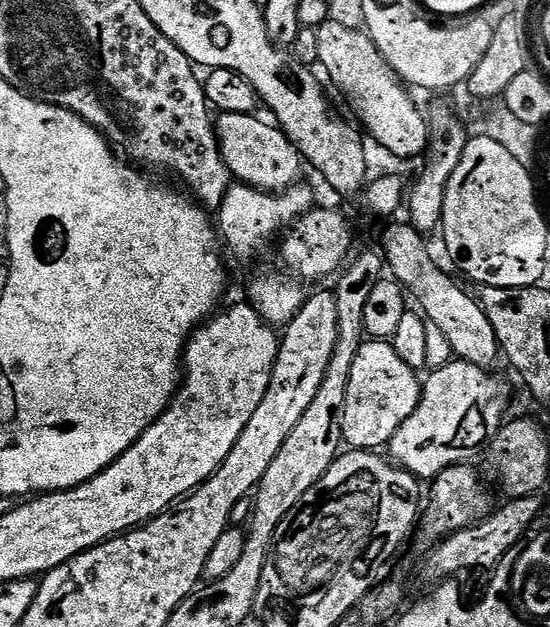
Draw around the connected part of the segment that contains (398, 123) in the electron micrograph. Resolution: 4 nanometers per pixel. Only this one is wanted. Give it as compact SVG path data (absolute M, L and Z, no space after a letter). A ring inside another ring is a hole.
M332 20L323 22L317 30L320 39L318 65L326 68L331 83L354 104L354 109L358 112L358 121L367 129L368 137L386 147L388 151L392 151L392 154L399 159L416 156L419 158L425 154L427 151L427 118L424 116L423 110L420 111L414 106L413 99L406 94L407 86L394 74L392 67L384 59L384 55L380 55L376 43L372 43L369 33L361 29L344 27L343 24Z

